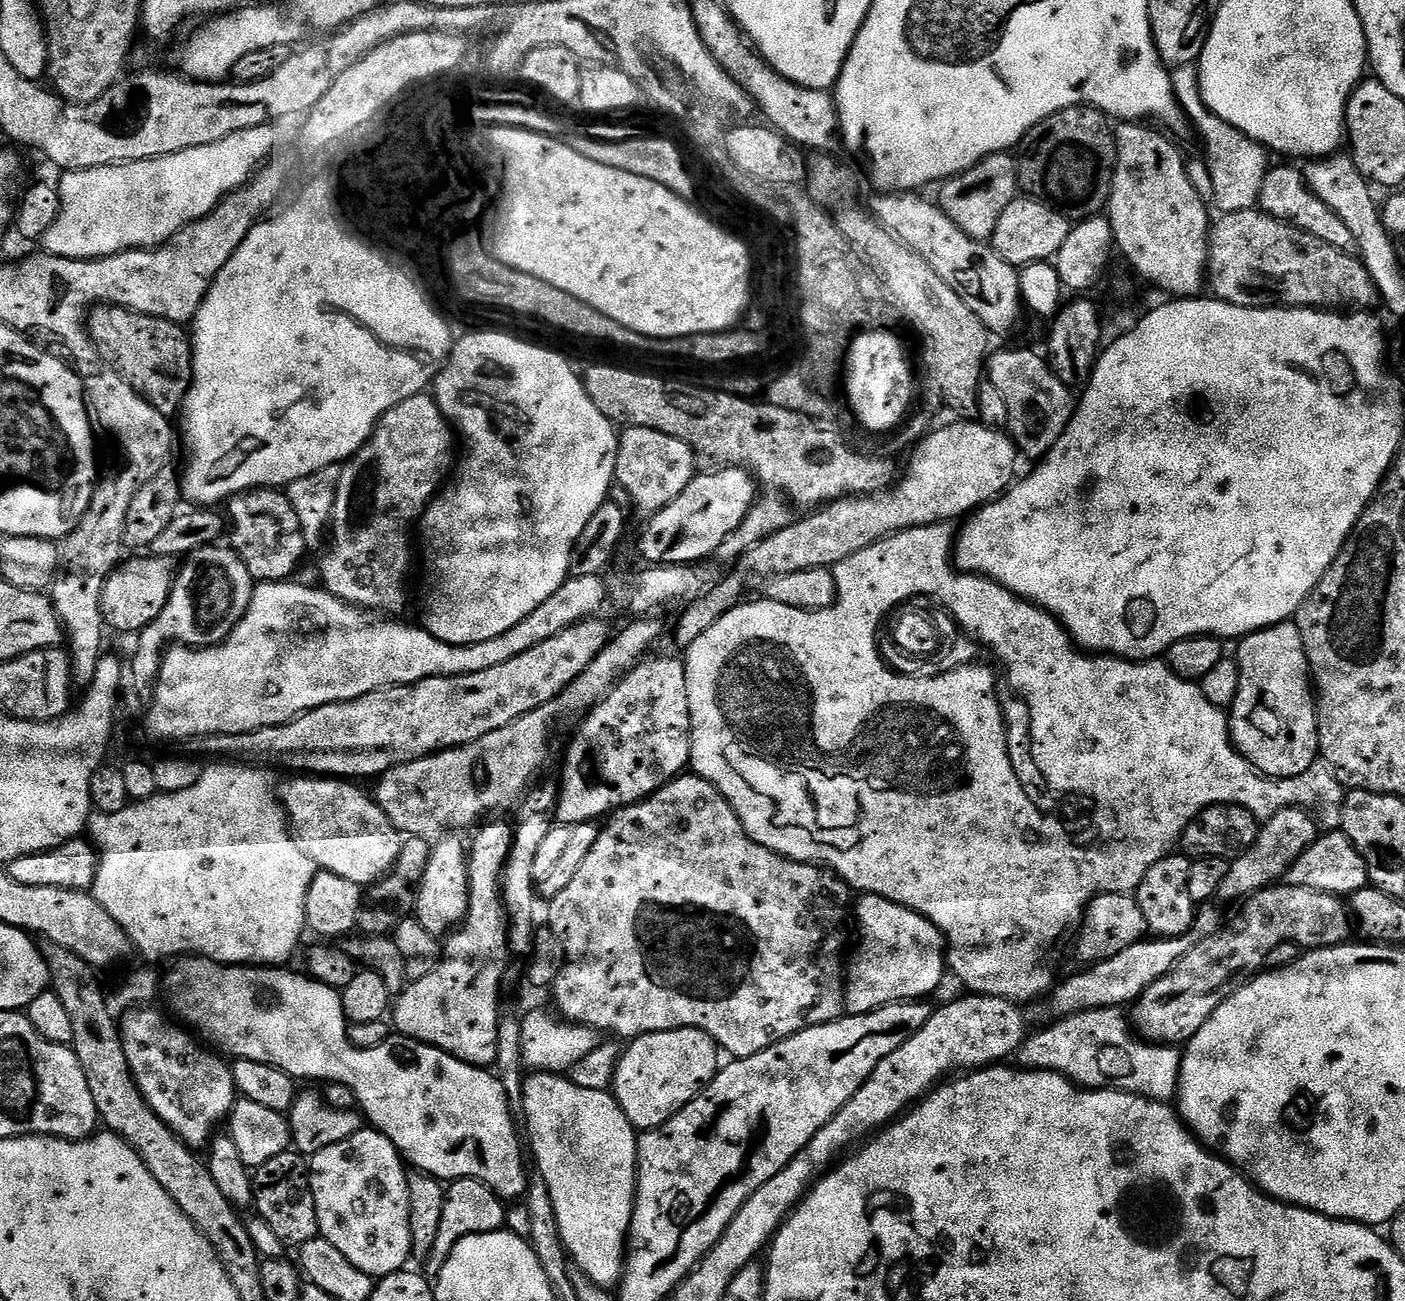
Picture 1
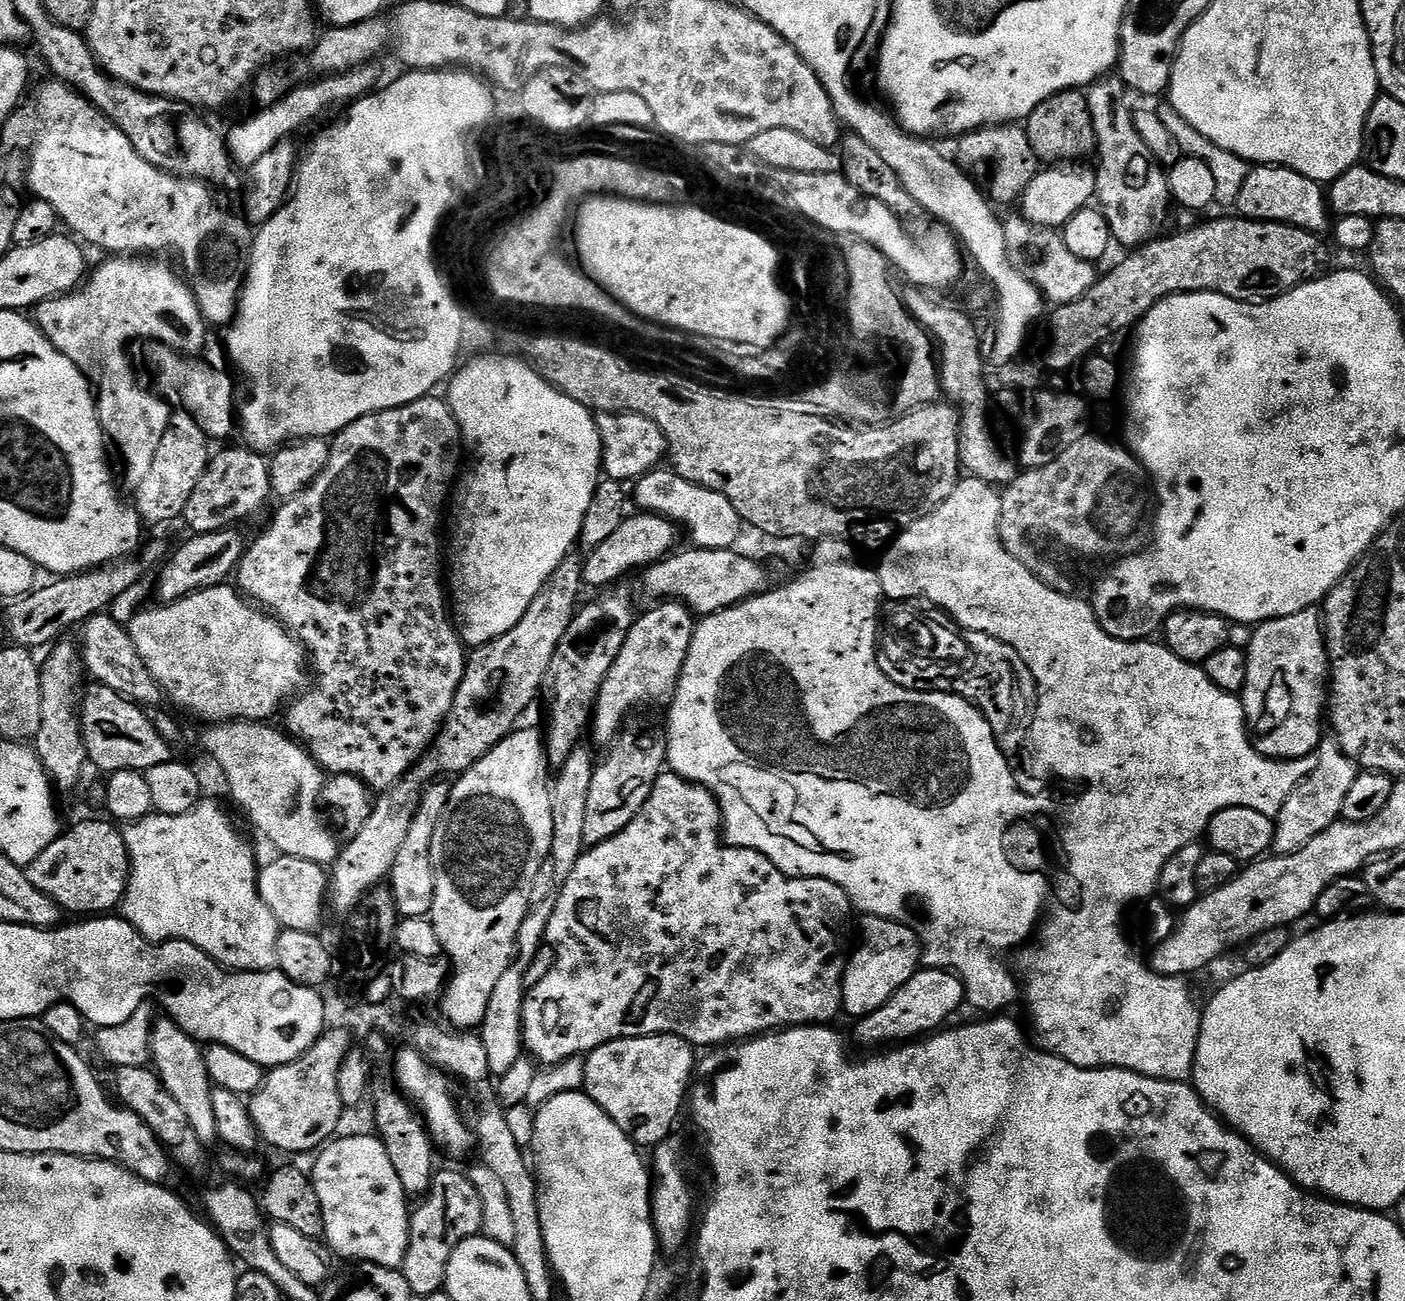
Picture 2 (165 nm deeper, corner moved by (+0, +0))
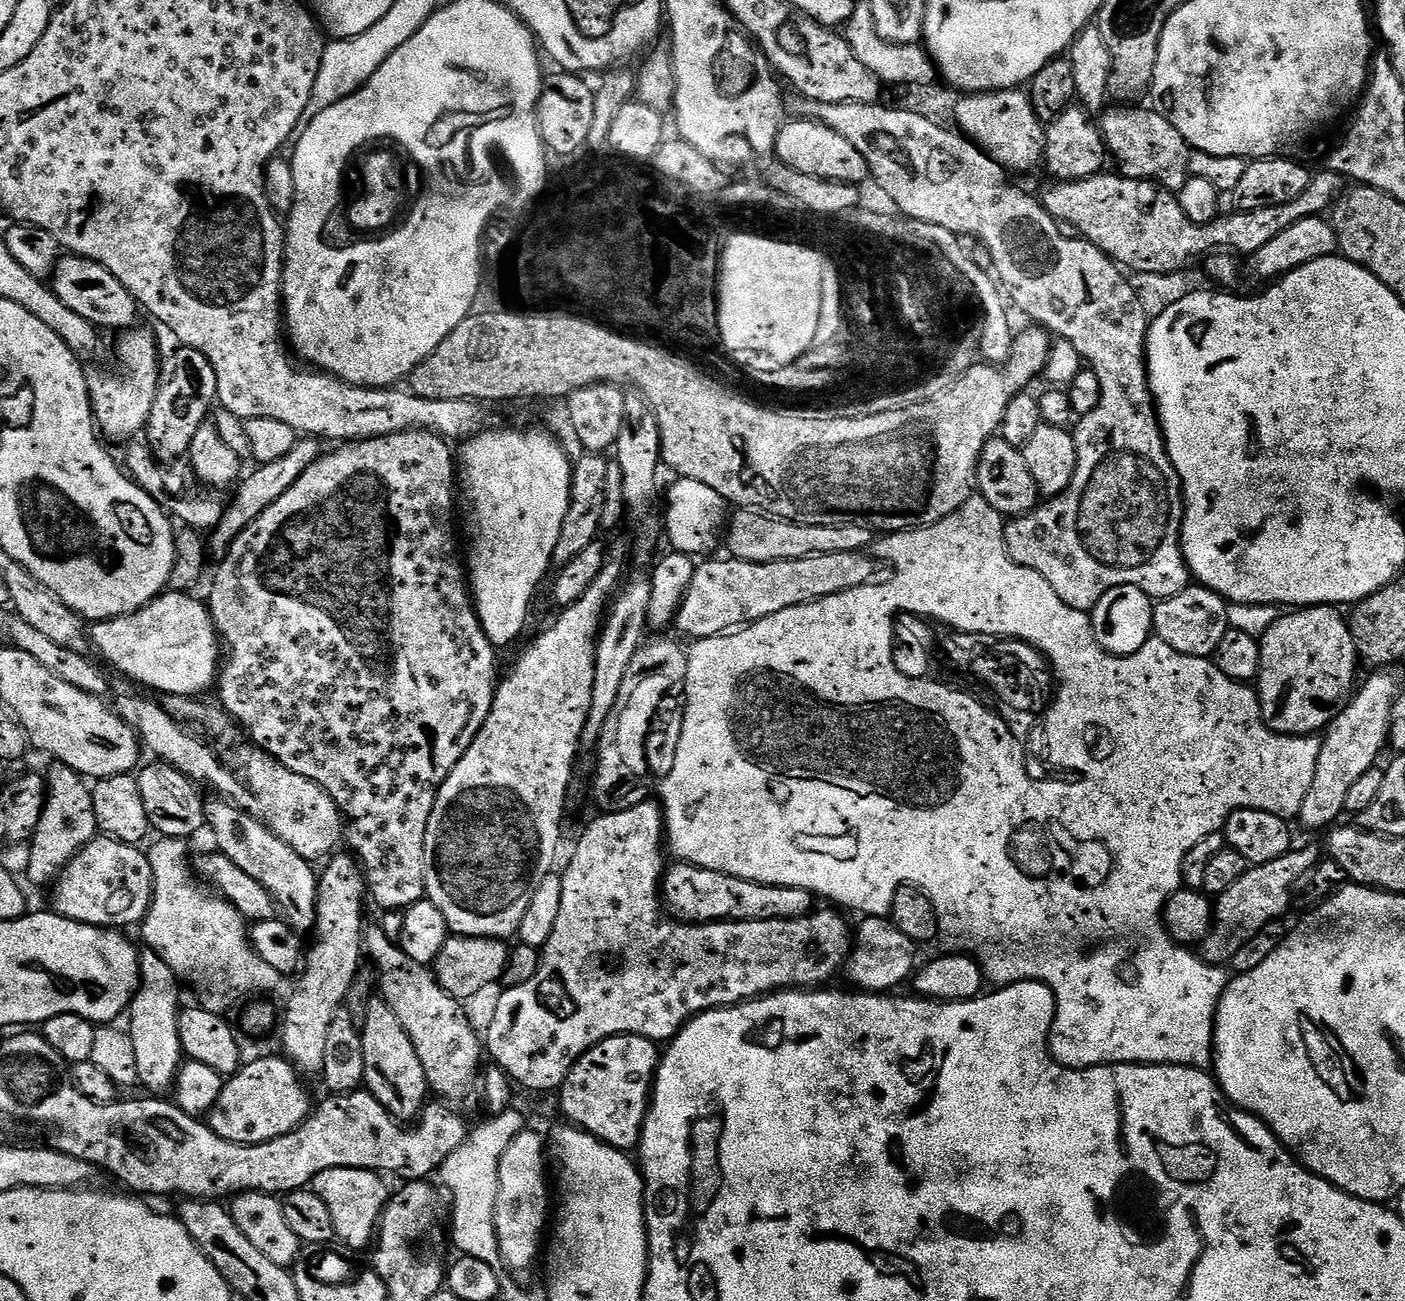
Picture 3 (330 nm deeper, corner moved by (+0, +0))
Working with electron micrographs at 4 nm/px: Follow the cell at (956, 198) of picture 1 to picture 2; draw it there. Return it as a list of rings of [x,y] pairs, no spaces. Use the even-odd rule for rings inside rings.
[[[1019,123],[994,124],[973,132],[965,132],[959,137],[957,144],[960,145],[957,146],[954,156],[961,165],[992,164],[991,199],[997,205],[1008,204],[1011,200],[1019,201],[1026,186],[1030,186],[1030,182],[1036,177],[1038,161],[1034,154],[1034,146],[1030,144],[1027,127]]]

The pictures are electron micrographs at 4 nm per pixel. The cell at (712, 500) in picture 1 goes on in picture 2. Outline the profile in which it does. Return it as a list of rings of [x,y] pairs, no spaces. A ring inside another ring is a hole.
[[[637,511],[635,515],[625,518],[622,526],[618,526],[618,530],[614,530],[614,534],[610,534],[610,538],[602,542],[602,546],[587,553],[584,560],[584,583],[589,589],[615,585],[619,576],[624,576],[635,568],[645,569],[656,561],[663,560],[677,547],[675,544],[678,528],[675,523],[664,516],[656,515],[655,512]]]

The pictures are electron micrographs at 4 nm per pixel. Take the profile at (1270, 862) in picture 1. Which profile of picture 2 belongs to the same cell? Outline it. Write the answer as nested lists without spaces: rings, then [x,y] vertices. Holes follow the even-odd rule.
[[[1335,738],[1321,739],[1315,760],[1312,773],[1309,776],[1307,773],[1301,779],[1294,794],[1286,798],[1286,806],[1280,807],[1280,812],[1274,817],[1276,829],[1271,851],[1275,855],[1294,854],[1302,850],[1302,846],[1310,846],[1310,842],[1314,842],[1314,838],[1318,838],[1318,834],[1322,834],[1326,826],[1342,817],[1342,802],[1346,802],[1346,794],[1358,775],[1356,763],[1340,749],[1340,743]]]

